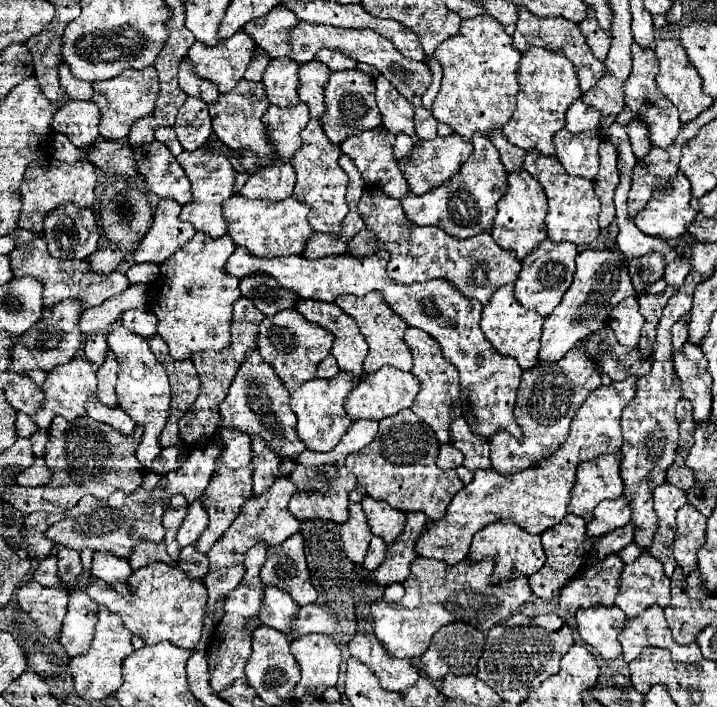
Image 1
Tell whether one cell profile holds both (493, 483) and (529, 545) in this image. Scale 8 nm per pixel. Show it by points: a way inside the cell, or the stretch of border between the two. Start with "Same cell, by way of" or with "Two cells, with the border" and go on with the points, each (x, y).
Two cells, with the border (467, 559), (467, 553), (469, 553), (474, 534), (496, 520), (511, 520), (524, 528), (526, 532), (540, 535)

